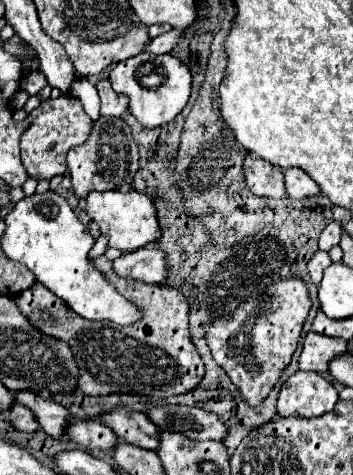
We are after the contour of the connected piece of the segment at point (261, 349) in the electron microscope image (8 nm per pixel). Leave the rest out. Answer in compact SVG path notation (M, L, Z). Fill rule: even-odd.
M289 278L273 282L261 292L249 294L231 314L223 314L211 324L205 324L205 340L215 362L239 388L247 406L259 406L289 366L303 332L303 324L309 316L309 308L311 298L305 282Z

